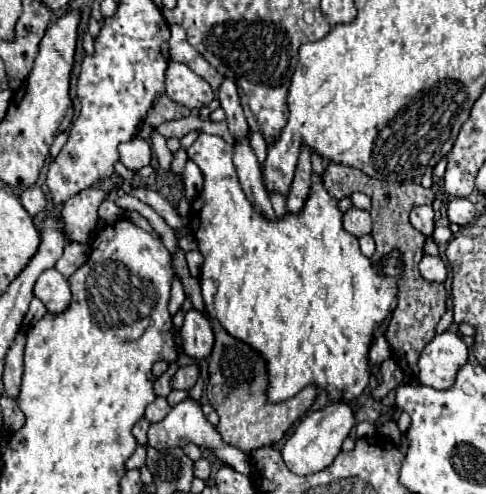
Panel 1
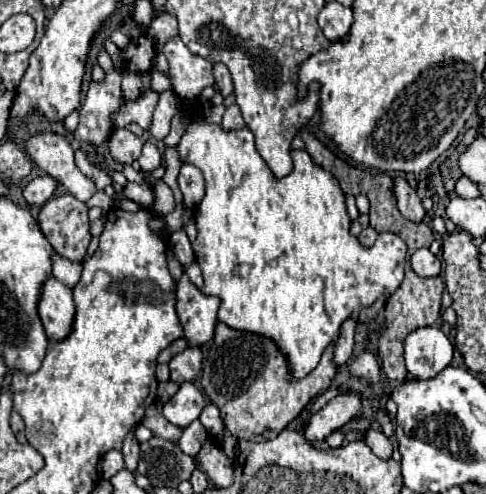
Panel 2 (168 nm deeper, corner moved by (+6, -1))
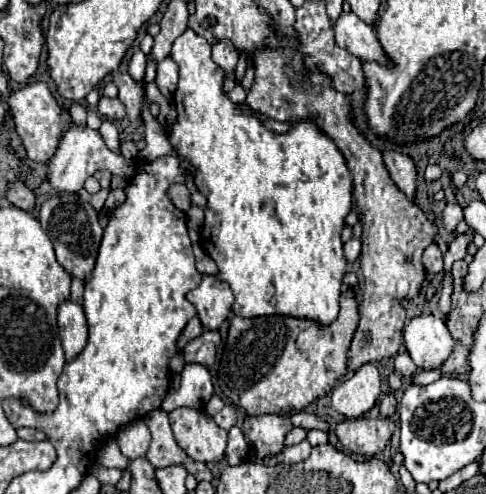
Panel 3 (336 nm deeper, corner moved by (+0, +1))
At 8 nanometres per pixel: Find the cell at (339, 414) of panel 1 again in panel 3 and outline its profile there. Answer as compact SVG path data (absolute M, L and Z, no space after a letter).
M366 363L354 375L342 381L332 391L332 409L346 419L356 419L368 413L380 395L380 373L374 365Z

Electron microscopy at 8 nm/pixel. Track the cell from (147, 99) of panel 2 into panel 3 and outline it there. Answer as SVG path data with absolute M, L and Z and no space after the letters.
M100 97L100 103L98 103L98 111L102 117L106 117L108 121L116 123L116 121L122 121L128 117L126 113L126 107L120 99L108 99L108 97Z

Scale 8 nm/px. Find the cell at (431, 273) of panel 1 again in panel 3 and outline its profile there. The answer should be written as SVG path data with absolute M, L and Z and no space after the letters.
M436 243L428 245L424 249L424 255L422 255L422 265L426 271L430 273L440 273L442 271L442 251L438 249Z

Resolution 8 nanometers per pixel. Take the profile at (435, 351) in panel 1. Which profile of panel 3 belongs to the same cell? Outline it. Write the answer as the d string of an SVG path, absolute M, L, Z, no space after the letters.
M434 315L414 317L404 327L404 343L420 371L440 369L454 349L446 323Z

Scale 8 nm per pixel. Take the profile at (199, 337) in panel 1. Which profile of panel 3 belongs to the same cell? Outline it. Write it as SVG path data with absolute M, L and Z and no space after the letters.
M202 277L200 285L188 293L188 301L196 307L202 327L206 331L216 331L226 321L234 295L224 281L218 281L216 277Z

